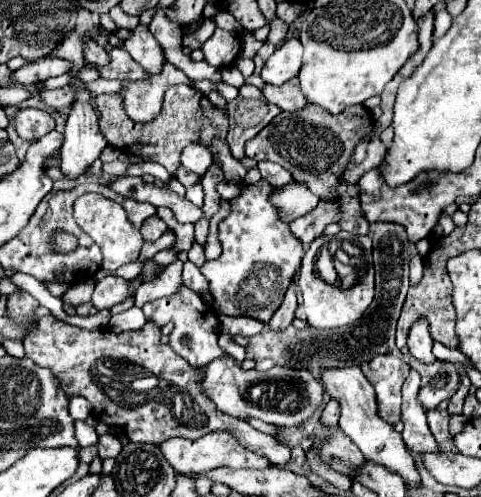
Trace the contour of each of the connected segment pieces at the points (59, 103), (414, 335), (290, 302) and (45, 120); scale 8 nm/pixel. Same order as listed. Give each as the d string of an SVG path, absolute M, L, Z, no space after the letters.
M62 87L62 89L54 89L54 91L40 91L40 97L46 105L60 109L60 107L66 107L74 101L74 89Z
M420 319L420 323L414 323L412 325L414 329L410 331L408 335L408 349L410 349L410 355L424 363L424 365L430 365L436 361L434 353L432 353L432 337L430 337L430 331L428 331L428 323Z
M294 275L292 283L290 283L286 295L284 295L282 305L278 307L278 311L274 313L274 317L272 317L270 323L268 323L272 329L284 329L284 327L288 327L288 325L292 323L292 319L294 319L294 311L296 311L296 307L298 307L298 303L296 303L296 279L298 279L298 277Z
M22 109L14 117L14 127L22 139L34 141L54 129L54 117L42 109Z

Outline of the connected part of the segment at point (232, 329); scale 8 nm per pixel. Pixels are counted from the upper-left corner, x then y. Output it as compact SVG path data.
M220 315L220 331L228 335L242 335L242 337L254 337L264 329L264 323L258 323L252 317L226 317Z

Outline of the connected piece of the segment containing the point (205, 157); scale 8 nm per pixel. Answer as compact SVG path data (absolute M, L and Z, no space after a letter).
M188 145L182 151L182 165L198 175L204 175L208 171L208 167L212 165L212 155L206 147L200 145Z

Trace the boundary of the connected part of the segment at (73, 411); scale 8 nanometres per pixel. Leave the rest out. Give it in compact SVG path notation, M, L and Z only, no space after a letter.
M78 395L70 397L70 415L74 419L86 419L90 413L92 413L92 407L86 397L78 397Z

